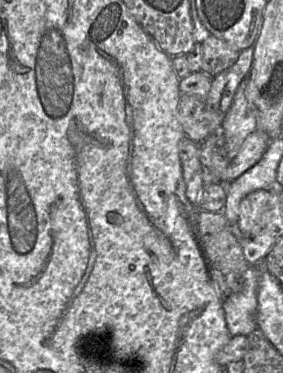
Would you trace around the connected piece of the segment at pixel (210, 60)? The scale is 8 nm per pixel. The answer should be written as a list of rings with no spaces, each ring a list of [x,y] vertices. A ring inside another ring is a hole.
[[[209,36],[201,43],[196,43],[195,49],[201,52],[201,70],[211,76],[216,76],[235,63],[240,52],[233,50],[223,40]]]

